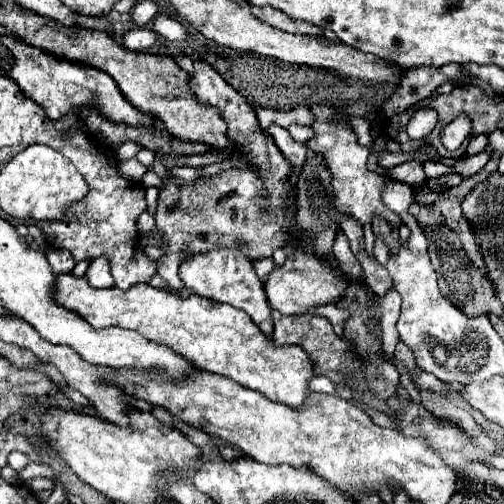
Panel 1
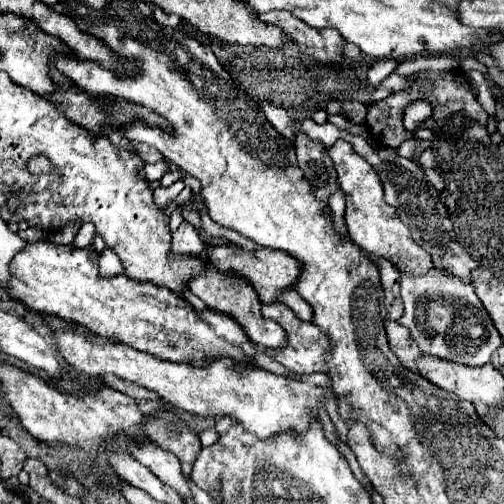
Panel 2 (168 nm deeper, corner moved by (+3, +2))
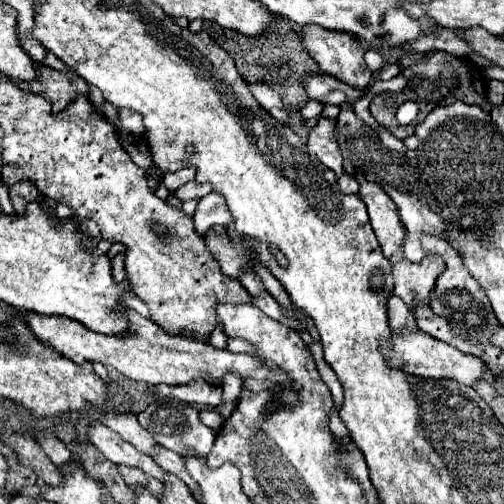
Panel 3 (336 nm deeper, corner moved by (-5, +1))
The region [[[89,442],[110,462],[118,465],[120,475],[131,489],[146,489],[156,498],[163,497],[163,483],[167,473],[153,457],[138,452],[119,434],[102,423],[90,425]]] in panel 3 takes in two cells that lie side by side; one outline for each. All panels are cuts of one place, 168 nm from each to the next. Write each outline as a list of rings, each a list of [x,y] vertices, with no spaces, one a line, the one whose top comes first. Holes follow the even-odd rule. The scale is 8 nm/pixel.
[[[105,424],[90,425],[87,435],[89,442],[110,462],[137,468],[156,481],[167,482],[167,473],[161,470],[161,466],[153,457],[138,452],[132,444],[125,442],[119,434]]]
[[[118,465],[118,470],[126,485],[131,489],[146,489],[156,498],[163,497],[163,482],[156,481],[155,478],[141,473],[141,470],[131,466]]]

